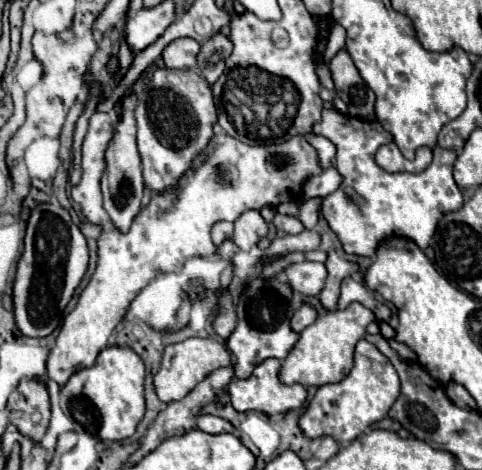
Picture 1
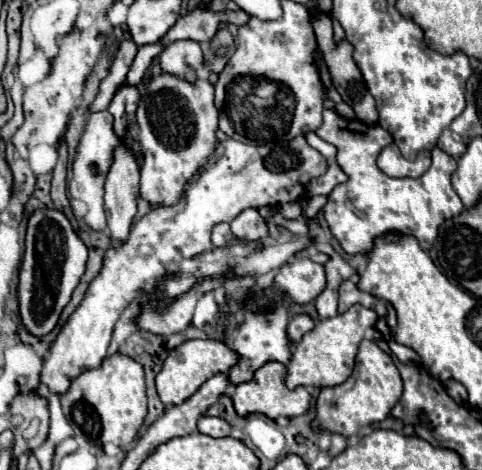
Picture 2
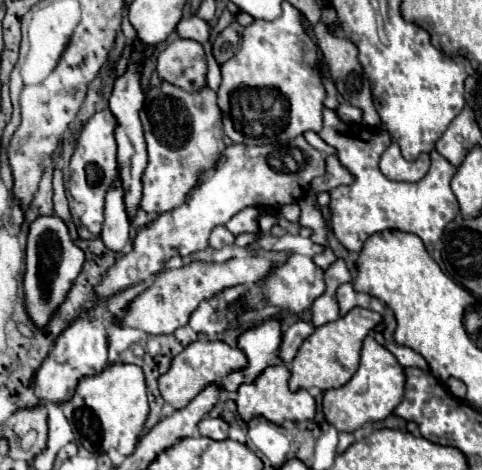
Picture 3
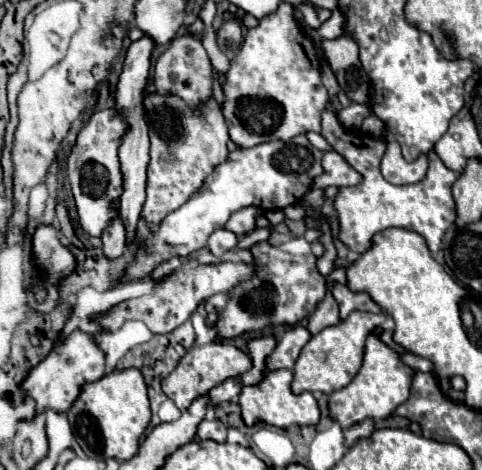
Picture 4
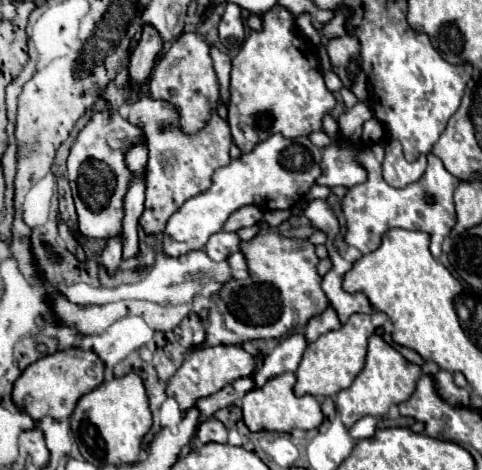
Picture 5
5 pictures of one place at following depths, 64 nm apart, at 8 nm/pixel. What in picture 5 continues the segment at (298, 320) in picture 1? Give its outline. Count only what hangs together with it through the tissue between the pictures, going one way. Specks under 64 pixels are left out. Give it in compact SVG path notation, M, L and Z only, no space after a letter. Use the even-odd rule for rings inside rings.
M290 334L288 338L280 340L278 346L264 358L262 368L256 370L254 374L256 388L262 388L274 376L280 376L284 372L296 372L304 350L306 340L302 334Z

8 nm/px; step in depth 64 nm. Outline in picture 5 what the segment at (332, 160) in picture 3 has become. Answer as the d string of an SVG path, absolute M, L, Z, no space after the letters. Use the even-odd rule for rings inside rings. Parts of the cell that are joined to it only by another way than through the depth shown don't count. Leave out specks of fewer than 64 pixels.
M334 140L330 146L322 148L322 176L316 180L316 184L334 188L334 186L346 186L352 188L356 184L362 184L368 174L364 166L356 160L358 148L356 146L342 146L340 140Z

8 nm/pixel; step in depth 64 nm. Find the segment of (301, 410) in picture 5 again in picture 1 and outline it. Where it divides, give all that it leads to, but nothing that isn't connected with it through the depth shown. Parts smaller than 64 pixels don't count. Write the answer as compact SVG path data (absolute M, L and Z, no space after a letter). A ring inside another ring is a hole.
M268 358L264 360L262 364L258 364L252 372L250 378L246 380L232 380L230 386L228 386L228 394L232 398L232 406L238 410L238 412L248 412L248 410L258 410L258 412L264 412L264 414L286 414L290 410L300 410L306 402L306 388L300 386L300 384L294 384L294 386L286 386L280 382L278 378L278 372L280 372L280 366L282 362L276 360L276 358Z

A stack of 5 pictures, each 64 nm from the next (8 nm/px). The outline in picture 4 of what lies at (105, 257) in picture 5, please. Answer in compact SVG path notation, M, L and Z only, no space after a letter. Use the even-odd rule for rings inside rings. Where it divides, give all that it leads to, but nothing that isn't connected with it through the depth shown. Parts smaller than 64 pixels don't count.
M116 218L106 230L104 230L104 236L102 236L102 242L104 242L104 256L106 258L118 258L122 256L124 252L124 246L126 246L126 232L124 232L124 224L120 218Z

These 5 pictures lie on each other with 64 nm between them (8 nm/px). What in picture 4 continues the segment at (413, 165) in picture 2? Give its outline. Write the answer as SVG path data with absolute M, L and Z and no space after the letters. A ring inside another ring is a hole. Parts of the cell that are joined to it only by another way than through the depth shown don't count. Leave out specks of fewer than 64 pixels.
M396 140L388 142L386 154L382 158L382 176L390 184L414 184L426 176L428 158L420 154L416 162L406 162L402 156L396 158Z

